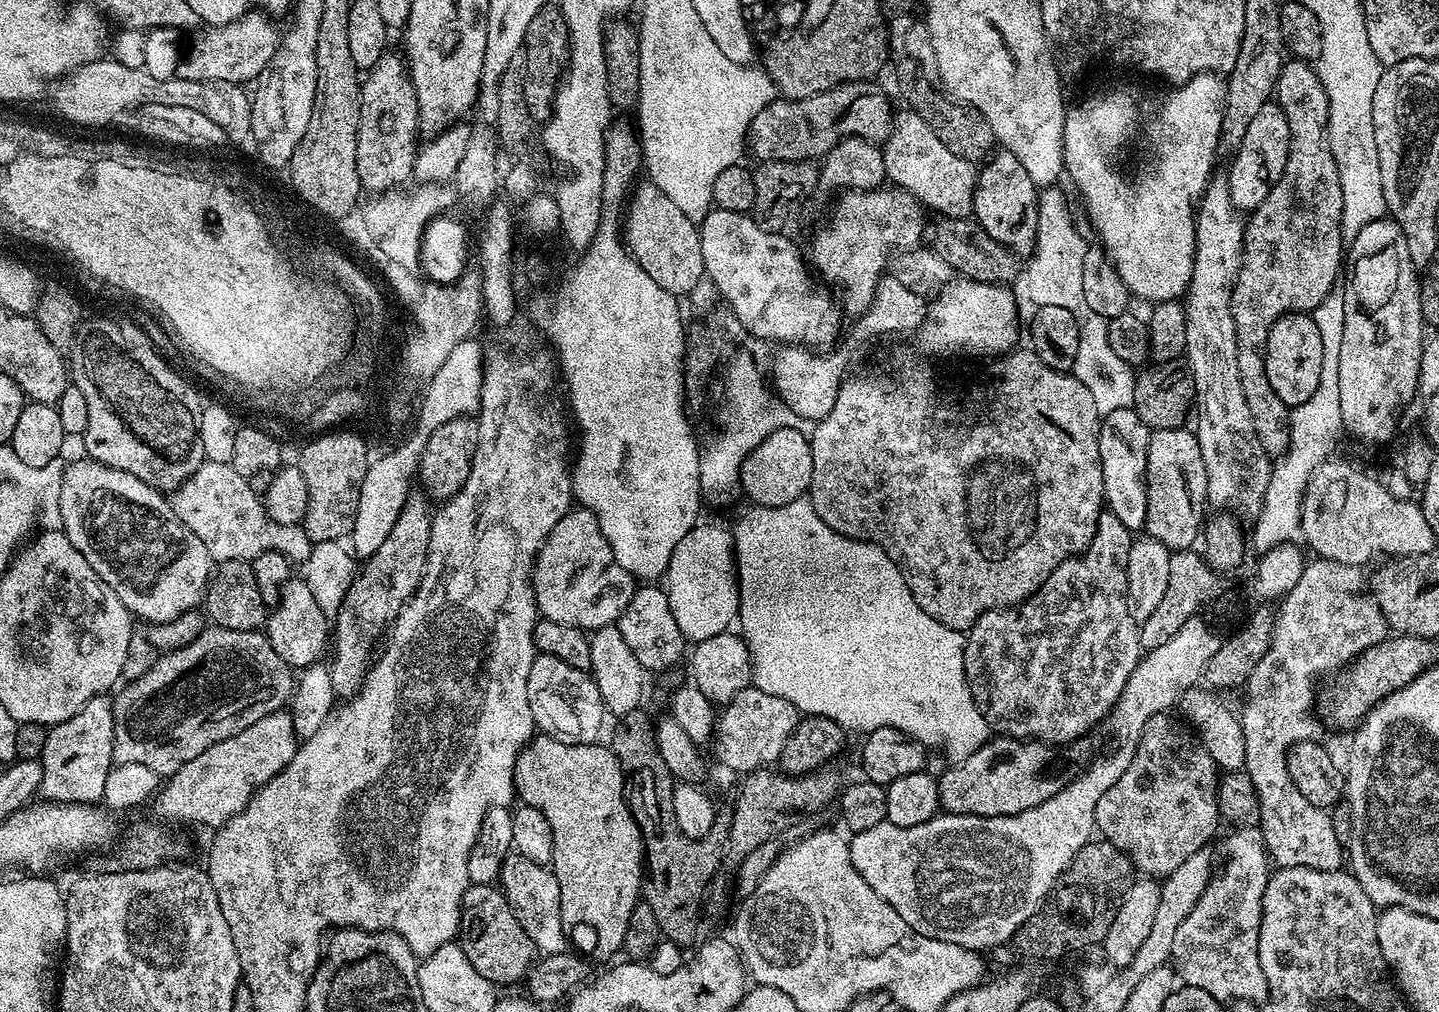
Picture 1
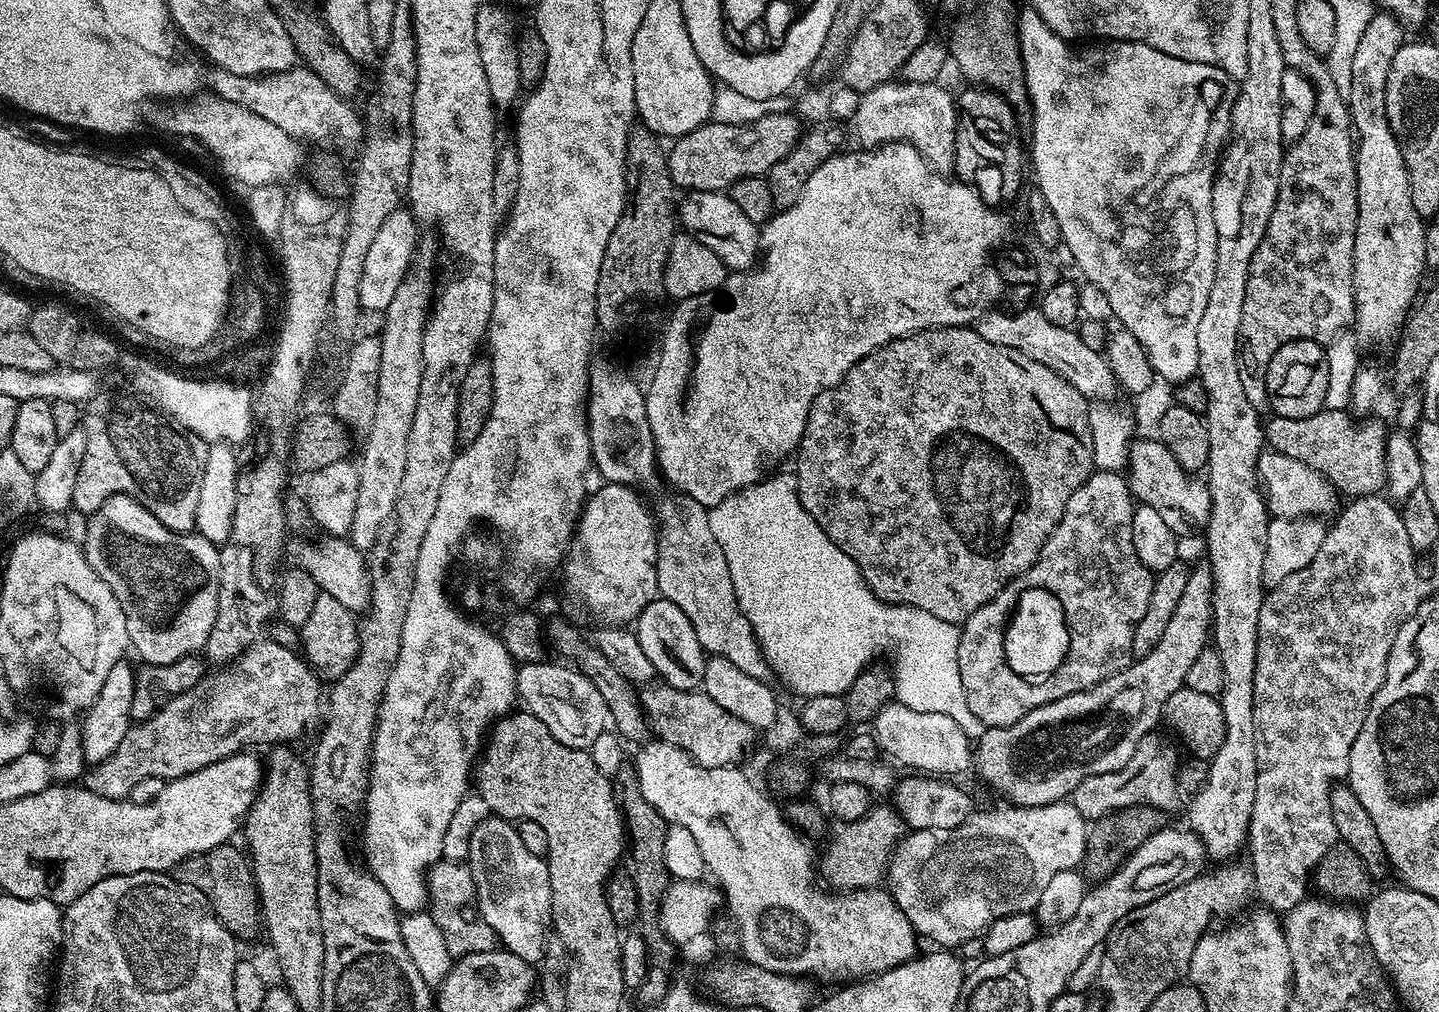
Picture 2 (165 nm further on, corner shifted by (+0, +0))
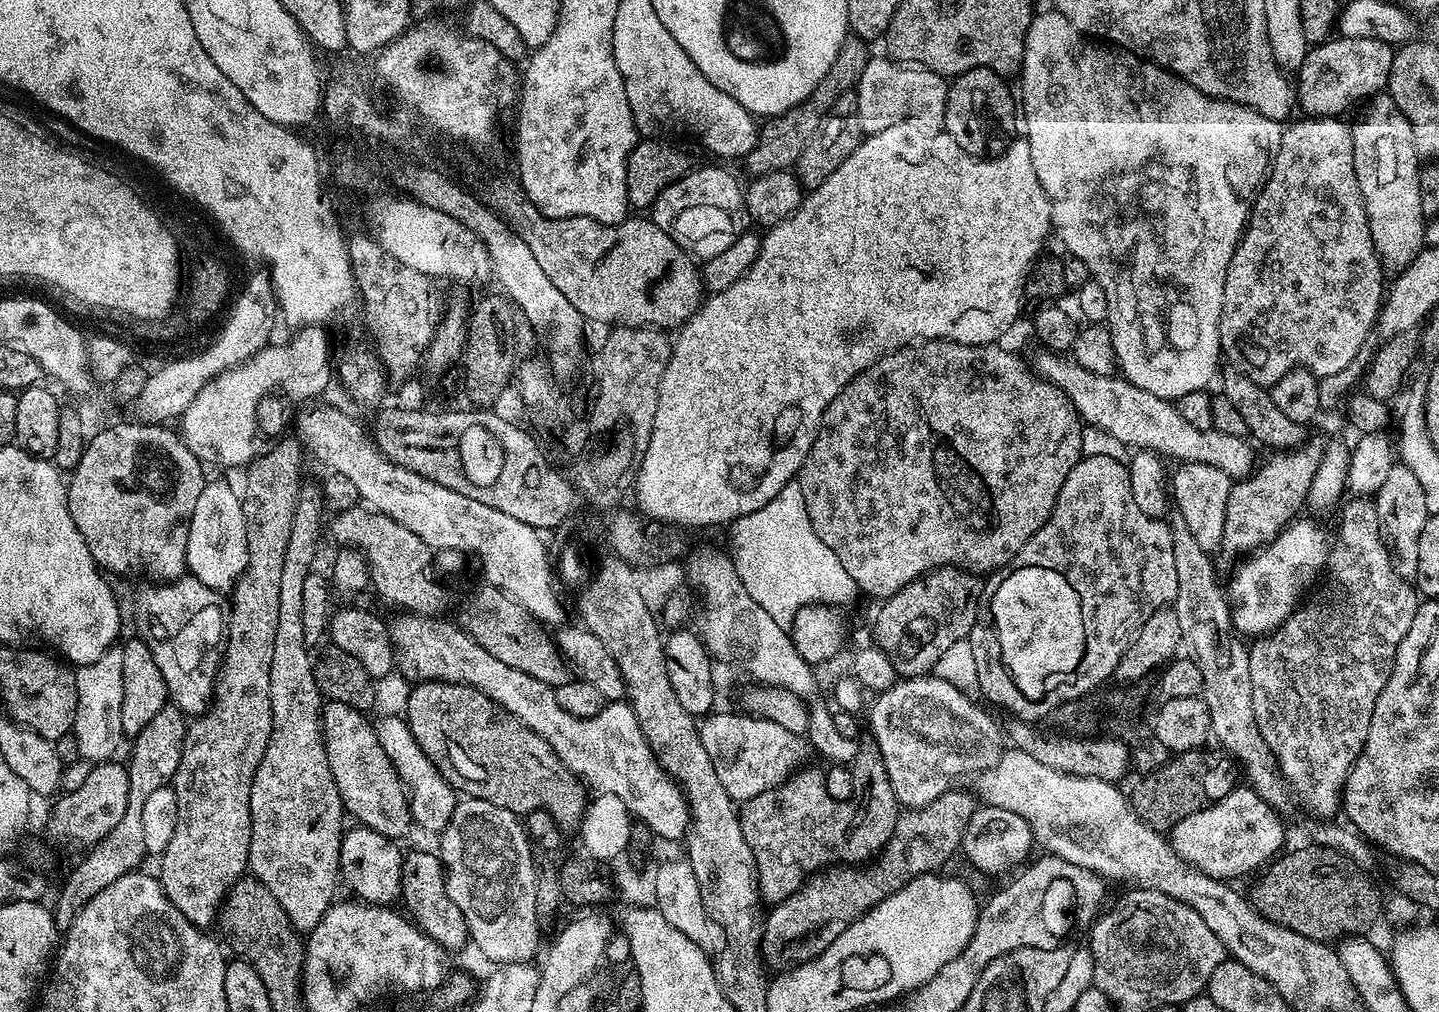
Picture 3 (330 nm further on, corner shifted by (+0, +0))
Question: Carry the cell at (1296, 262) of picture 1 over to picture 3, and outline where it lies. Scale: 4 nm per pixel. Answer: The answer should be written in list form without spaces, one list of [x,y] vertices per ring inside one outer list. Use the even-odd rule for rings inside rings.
[[[1314,116],[1300,118],[1297,124],[1289,123],[1283,129],[1279,144],[1274,149],[1270,160],[1268,175],[1257,191],[1250,204],[1247,225],[1236,244],[1234,254],[1230,258],[1230,266],[1226,270],[1226,286],[1222,290],[1222,314],[1220,315],[1220,351],[1226,357],[1235,371],[1246,374],[1250,382],[1271,389],[1273,384],[1295,368],[1312,366],[1324,352],[1323,375],[1338,374],[1338,370],[1346,370],[1346,366],[1357,363],[1360,351],[1368,340],[1368,335],[1374,332],[1382,301],[1386,295],[1386,269],[1380,263],[1380,256],[1370,234],[1370,222],[1366,218],[1366,210],[1362,202],[1362,194],[1358,190],[1358,174],[1354,174],[1354,138],[1352,129],[1343,119],[1334,116]]]

